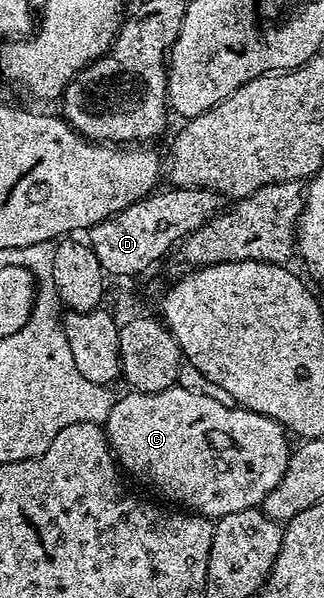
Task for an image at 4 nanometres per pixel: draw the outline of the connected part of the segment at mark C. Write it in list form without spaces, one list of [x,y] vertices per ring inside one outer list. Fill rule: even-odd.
[[[180,386],[160,392],[131,390],[126,394],[128,396],[120,395],[116,399],[105,421],[111,451],[128,477],[136,476],[141,483],[156,488],[161,495],[172,500],[172,505],[208,518],[237,514],[237,510],[262,505],[269,490],[281,482],[293,448],[287,445],[287,429],[273,418],[250,412],[248,408],[221,406],[217,398]]]

